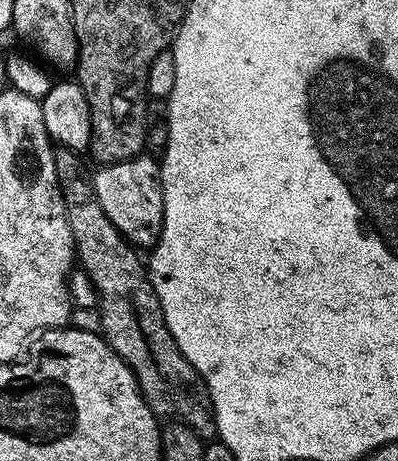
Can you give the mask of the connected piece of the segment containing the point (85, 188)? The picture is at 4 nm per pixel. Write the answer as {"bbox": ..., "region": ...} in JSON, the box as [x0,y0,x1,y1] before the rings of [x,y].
{"bbox":[55,149,217,441],"region":[[[62,149],[55,151],[57,181],[61,189],[61,197],[65,201],[69,229],[75,238],[77,263],[88,275],[88,279],[92,282],[98,295],[97,310],[101,334],[109,346],[115,350],[117,357],[121,357],[121,361],[125,361],[131,372],[135,374],[141,393],[155,416],[166,417],[168,420],[189,425],[205,441],[214,440],[217,435],[215,410],[211,404],[207,387],[203,384],[203,378],[181,353],[177,341],[173,341],[173,333],[169,333],[169,325],[165,325],[165,317],[161,313],[161,301],[157,301],[157,293],[147,275],[144,260],[139,260],[140,252],[127,242],[127,238],[113,225],[113,221],[109,221],[109,217],[105,217],[105,209],[101,209],[101,201],[97,201],[95,196],[91,175],[83,168],[83,163],[79,159],[82,158],[74,151]]]}

